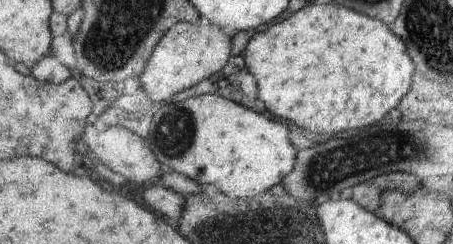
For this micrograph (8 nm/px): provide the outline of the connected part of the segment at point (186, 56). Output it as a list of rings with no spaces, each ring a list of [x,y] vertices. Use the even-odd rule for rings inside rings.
[[[179,22],[158,43],[145,73],[139,78],[140,87],[153,101],[166,101],[172,95],[188,89],[225,67],[232,54],[230,33],[210,23]]]

